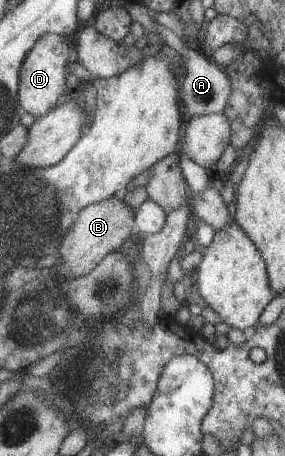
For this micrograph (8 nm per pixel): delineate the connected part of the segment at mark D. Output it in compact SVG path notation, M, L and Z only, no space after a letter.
M43 33L22 60L18 75L18 103L24 112L34 119L43 117L58 103L65 91L65 82L68 76L64 67L67 65L70 45L63 36L51 33Z

